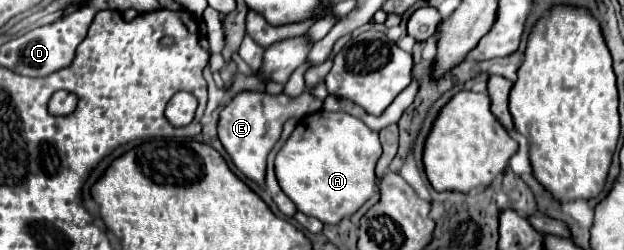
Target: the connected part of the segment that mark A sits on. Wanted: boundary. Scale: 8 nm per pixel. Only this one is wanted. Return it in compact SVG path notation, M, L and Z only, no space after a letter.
M319 110L305 116L295 126L289 140L277 152L275 174L281 190L293 200L299 212L305 216L319 218L323 224L339 224L343 218L353 216L375 192L375 164L381 158L379 134L365 126L359 118L347 112L327 112Z

